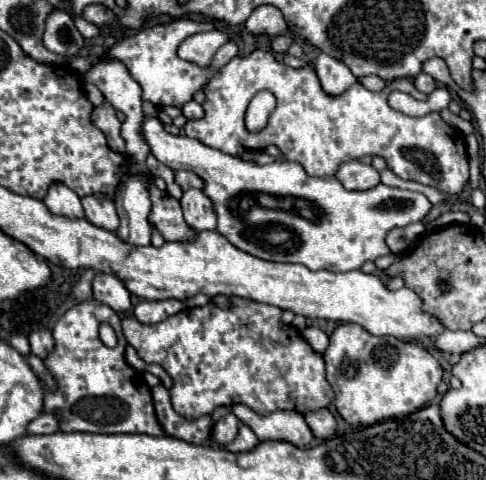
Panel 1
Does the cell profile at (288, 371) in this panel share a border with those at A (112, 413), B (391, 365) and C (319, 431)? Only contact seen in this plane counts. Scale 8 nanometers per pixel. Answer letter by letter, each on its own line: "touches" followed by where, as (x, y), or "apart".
A: touches (123, 331)
B: touches (326, 378)
C: touches (315, 410)

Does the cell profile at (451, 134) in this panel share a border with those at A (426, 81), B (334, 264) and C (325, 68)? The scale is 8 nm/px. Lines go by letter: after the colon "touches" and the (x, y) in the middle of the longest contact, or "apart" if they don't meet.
A: touches (417, 88)
B: touches (209, 145)
C: touches (324, 91)

